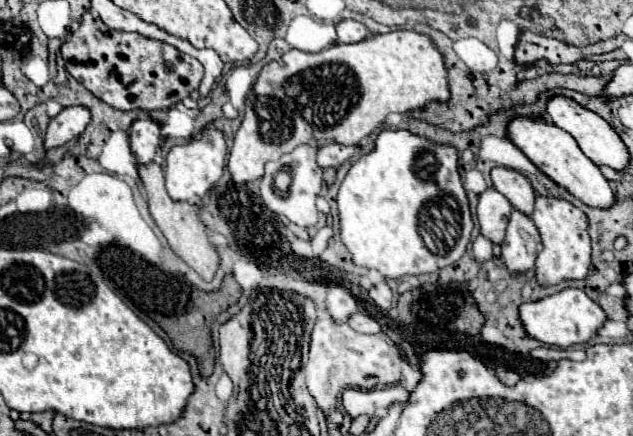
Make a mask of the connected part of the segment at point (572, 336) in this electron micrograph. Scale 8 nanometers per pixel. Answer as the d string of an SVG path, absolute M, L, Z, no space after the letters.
M565 288L561 292L545 296L543 300L521 304L519 320L521 320L527 336L531 336L543 344L569 348L573 344L585 344L605 322L605 312L583 290Z

